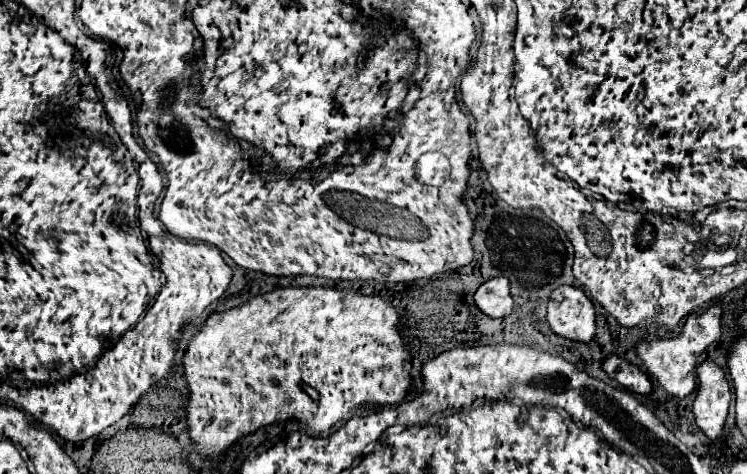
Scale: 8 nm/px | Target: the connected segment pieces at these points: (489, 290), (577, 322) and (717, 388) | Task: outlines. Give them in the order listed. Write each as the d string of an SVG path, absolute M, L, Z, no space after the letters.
M497 276L481 284L475 292L475 304L491 318L509 316L513 308L513 298L509 294L509 278Z
M559 286L547 302L547 322L553 332L589 342L595 336L595 308L577 286Z
M705 360L697 368L697 396L693 402L693 414L699 428L709 438L719 438L723 432L723 424L727 418L731 390L725 380L725 372L715 364Z

